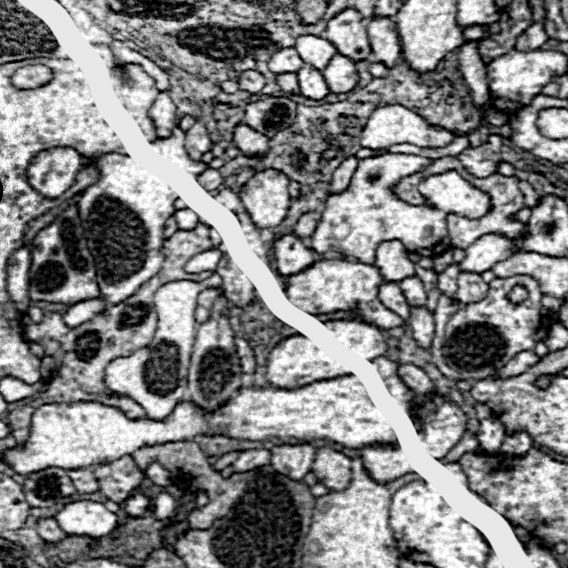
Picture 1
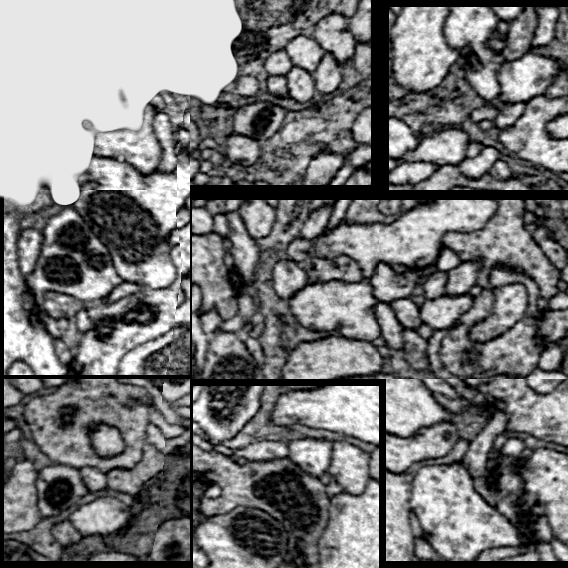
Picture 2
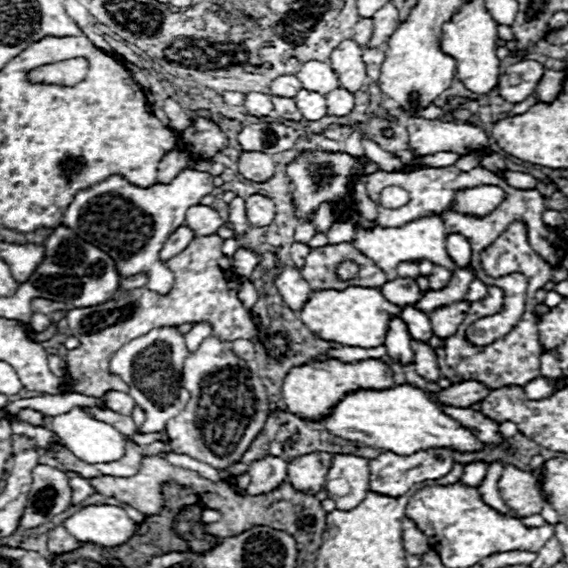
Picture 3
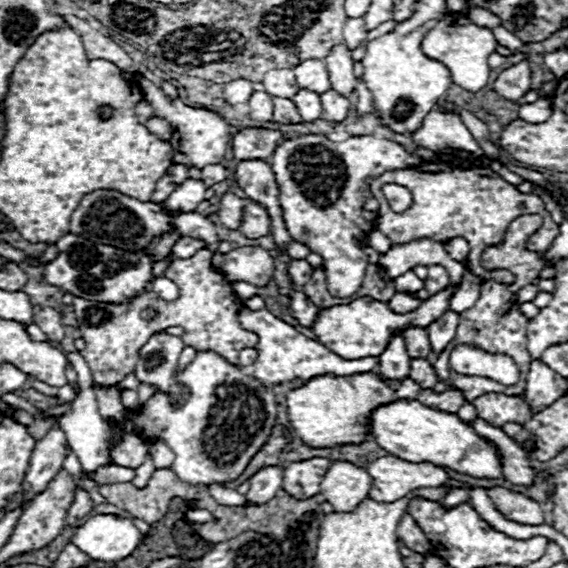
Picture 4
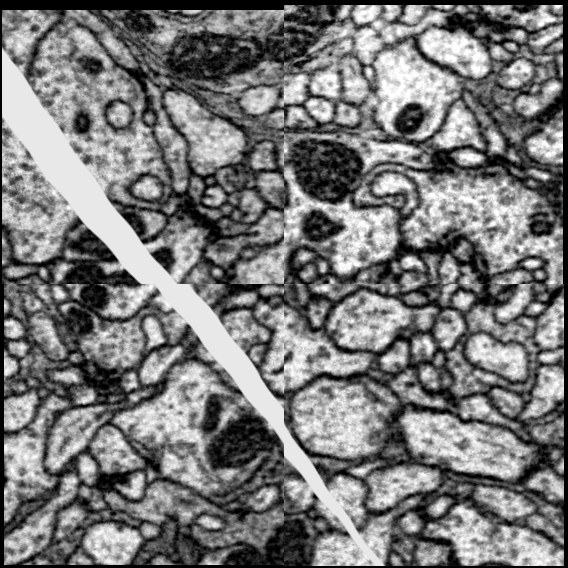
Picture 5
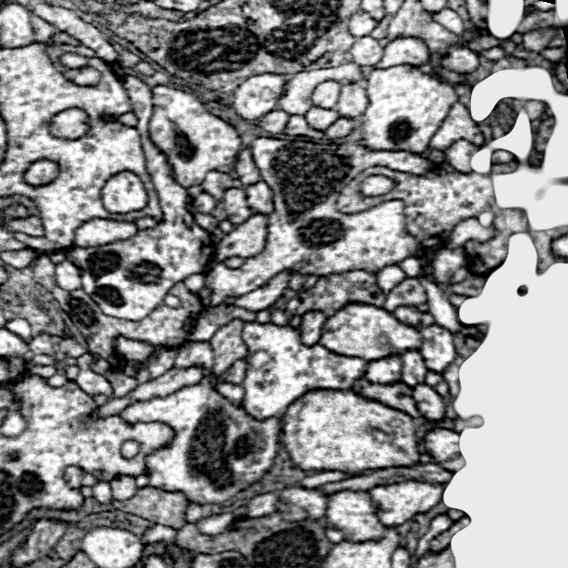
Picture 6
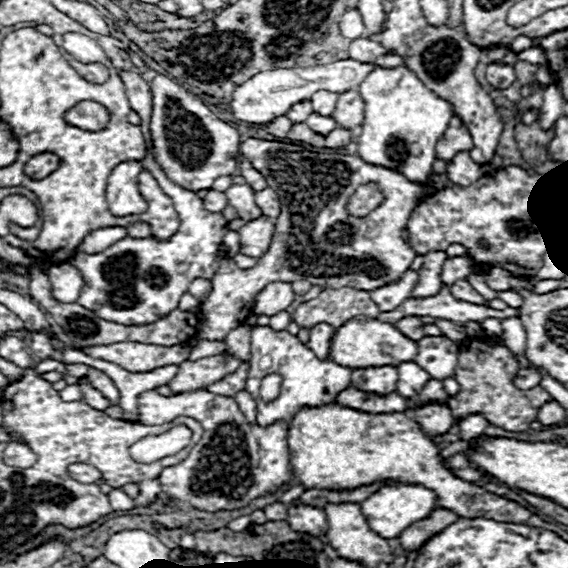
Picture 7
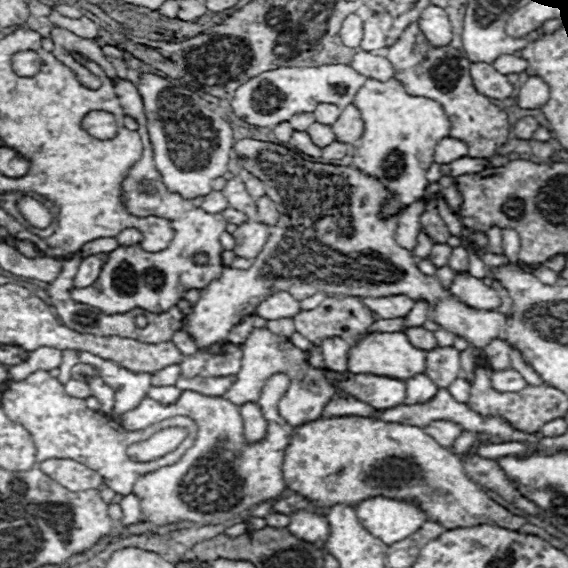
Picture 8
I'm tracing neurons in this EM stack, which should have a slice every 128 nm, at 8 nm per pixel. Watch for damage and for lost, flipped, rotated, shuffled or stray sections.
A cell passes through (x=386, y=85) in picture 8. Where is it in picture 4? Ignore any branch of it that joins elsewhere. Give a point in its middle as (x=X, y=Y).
(x=405, y=84)

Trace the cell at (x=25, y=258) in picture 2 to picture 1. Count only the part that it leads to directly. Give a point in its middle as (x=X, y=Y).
(x=19, y=269)

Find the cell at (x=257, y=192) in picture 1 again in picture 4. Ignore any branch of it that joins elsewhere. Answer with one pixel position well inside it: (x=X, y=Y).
(x=256, y=223)

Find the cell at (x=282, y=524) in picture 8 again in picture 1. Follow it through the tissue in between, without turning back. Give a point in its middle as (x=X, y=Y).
(x=254, y=459)

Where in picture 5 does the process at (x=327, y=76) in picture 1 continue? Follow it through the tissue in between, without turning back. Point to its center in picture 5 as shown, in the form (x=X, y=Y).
(x=348, y=116)

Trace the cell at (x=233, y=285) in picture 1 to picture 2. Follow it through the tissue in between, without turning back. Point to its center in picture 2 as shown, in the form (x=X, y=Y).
(x=245, y=250)

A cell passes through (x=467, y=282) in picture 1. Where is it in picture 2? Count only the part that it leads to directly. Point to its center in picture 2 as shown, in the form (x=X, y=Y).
(x=441, y=314)

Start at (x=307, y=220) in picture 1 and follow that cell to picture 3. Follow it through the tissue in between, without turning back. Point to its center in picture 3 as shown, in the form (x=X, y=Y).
(x=299, y=254)

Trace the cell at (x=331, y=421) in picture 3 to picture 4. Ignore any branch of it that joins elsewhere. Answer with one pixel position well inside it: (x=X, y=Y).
(x=409, y=431)

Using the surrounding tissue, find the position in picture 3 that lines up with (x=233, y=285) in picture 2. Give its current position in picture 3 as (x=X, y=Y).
(x=228, y=277)

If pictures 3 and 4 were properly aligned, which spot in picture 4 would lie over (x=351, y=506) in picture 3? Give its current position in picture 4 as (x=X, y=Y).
(x=347, y=501)

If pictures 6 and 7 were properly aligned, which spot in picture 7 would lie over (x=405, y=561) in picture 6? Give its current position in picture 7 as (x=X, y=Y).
(x=399, y=564)

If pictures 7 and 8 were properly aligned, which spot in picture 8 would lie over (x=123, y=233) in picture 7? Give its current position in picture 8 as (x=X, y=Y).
(x=125, y=231)

